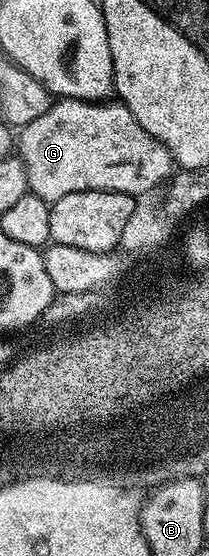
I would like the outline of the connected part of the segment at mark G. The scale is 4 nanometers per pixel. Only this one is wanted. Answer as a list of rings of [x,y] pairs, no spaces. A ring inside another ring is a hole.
[[[61,98],[54,101],[47,112],[43,112],[43,116],[39,116],[39,120],[31,120],[31,124],[20,127],[19,130],[19,157],[25,166],[27,172],[27,180],[29,181],[30,191],[38,194],[44,202],[50,204],[58,202],[63,196],[67,196],[71,192],[83,192],[84,190],[114,190],[115,192],[123,192],[124,194],[131,194],[138,196],[154,189],[163,178],[168,179],[171,174],[171,159],[169,157],[169,149],[163,145],[159,140],[155,140],[146,132],[135,120],[135,116],[131,116],[131,112],[127,107],[114,104],[114,106],[105,106],[109,104],[102,104],[101,102],[83,102],[80,98]]]

